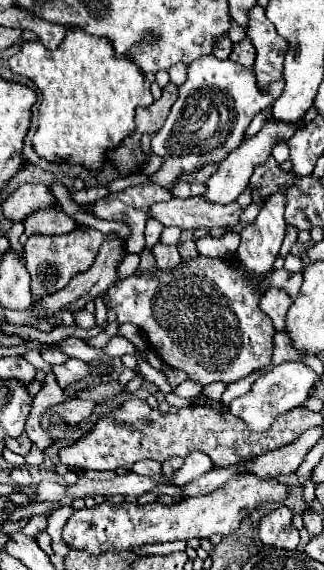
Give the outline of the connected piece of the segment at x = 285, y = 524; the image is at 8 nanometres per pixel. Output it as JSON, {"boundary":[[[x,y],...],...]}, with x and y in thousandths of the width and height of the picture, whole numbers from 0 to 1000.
{"boundary":[[[852,889],[802,911],[796,942],[815,956],[846,956],[870,963],[914,963],[926,953],[926,935],[901,921],[901,889]]]}

